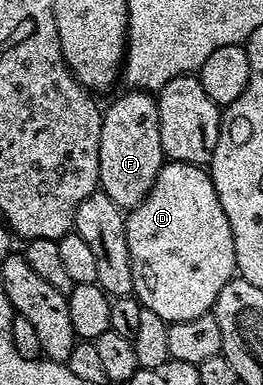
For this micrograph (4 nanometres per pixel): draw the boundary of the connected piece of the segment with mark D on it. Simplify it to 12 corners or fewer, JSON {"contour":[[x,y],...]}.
{"contour":[[164,162],[126,220],[135,298],[208,314],[237,271],[210,174]]}

